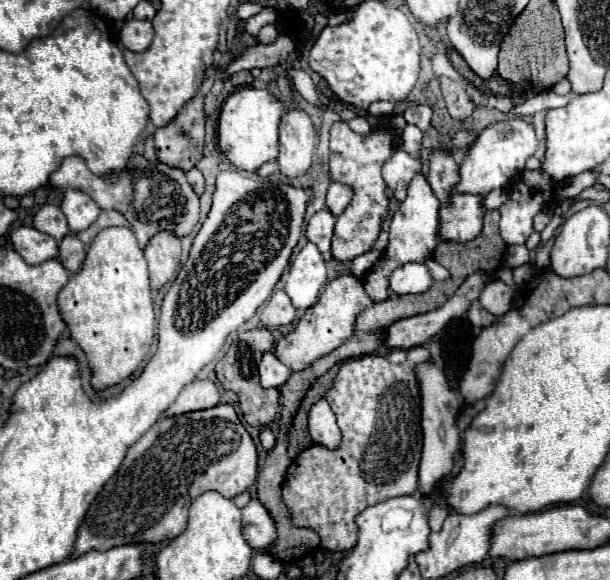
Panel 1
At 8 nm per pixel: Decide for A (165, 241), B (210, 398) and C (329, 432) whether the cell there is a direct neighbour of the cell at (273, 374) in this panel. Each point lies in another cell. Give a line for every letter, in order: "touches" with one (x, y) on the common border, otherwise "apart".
A: apart
B: apart
C: apart

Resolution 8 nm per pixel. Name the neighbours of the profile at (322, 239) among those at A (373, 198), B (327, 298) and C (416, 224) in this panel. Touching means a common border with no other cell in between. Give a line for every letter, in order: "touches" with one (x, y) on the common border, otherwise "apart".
A: touches (332, 236)
B: apart
C: apart

